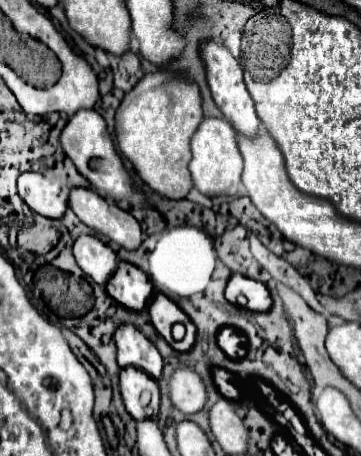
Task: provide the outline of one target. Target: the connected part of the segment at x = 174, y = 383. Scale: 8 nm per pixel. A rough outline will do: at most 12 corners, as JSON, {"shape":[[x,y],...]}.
{"shape":[[178,368],[168,398],[180,412],[206,404],[206,388],[194,370]]}

